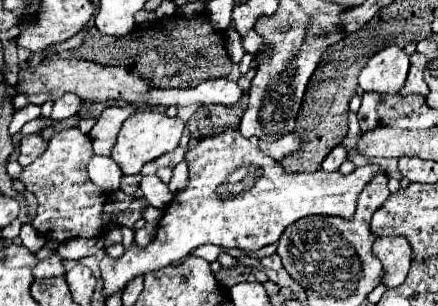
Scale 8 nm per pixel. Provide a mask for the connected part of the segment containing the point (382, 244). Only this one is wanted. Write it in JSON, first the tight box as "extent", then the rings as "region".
{"extent":[373,236,413,288],"region":[[[405,236],[377,238],[373,244],[373,254],[381,260],[385,268],[383,284],[389,288],[403,284],[413,256],[411,244],[407,244],[407,238]]]}

